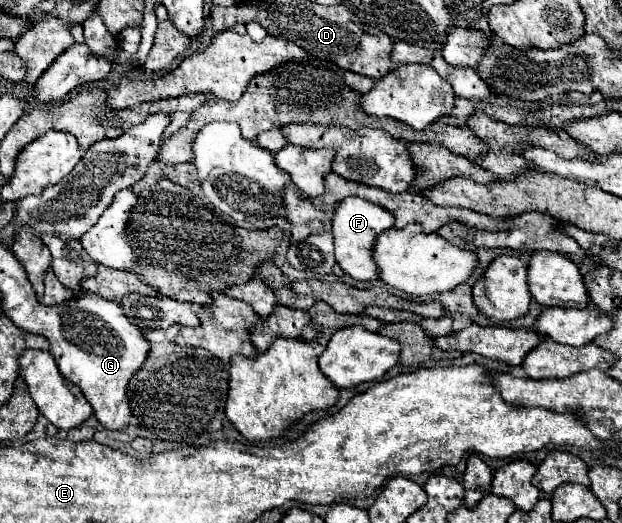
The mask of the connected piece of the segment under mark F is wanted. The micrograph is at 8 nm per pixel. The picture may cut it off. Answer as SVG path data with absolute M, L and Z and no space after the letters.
M358 196L342 200L342 204L334 208L334 220L332 220L336 262L340 264L340 268L354 280L374 280L376 278L376 266L372 260L374 240L382 230L388 230L392 224L394 216L390 212L384 212L384 208L376 204L370 204Z

